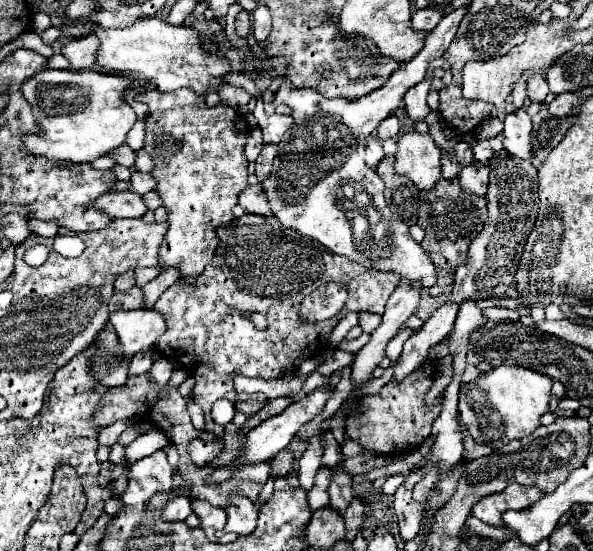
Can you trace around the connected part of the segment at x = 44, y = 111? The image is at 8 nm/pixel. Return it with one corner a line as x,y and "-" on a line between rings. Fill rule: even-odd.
44,69
32,75
22,83
22,95
28,99
32,113
36,115
36,121
40,125
38,133
22,135
22,141
26,145
26,151
32,155
44,155
56,161
70,161
70,163
90,163
118,145
124,143
126,133
132,129
136,121
134,109
124,101
124,91
132,85
130,79
108,75
108,73
96,73
96,71
56,71
56,69

